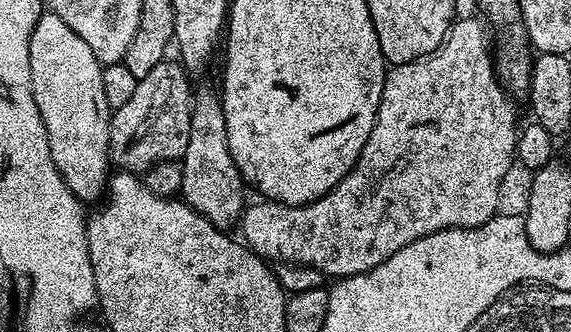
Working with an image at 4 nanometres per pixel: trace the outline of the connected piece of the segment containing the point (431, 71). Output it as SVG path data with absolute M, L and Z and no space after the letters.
M463 18L453 20L452 28L446 34L442 46L438 46L438 50L420 56L408 64L389 67L384 77L380 109L376 115L374 130L370 130L370 138L366 138L366 146L362 146L362 154L356 165L348 171L346 178L342 178L342 182L338 182L338 186L334 186L332 192L309 204L279 204L277 200L266 199L261 199L260 204L249 203L238 221L238 228L244 231L243 243L257 256L262 256L269 262L306 264L309 268L316 268L324 273L325 277L339 278L374 270L374 266L386 262L390 254L398 254L402 246L410 246L410 242L418 242L418 238L426 238L426 234L434 234L447 228L477 228L490 222L499 209L496 207L500 204L500 187L504 184L504 175L511 170L512 164L514 168L518 123L516 124L516 108L512 105L515 104L513 97L504 91L503 84L496 79L489 29L479 19L476 20L463 20Z

